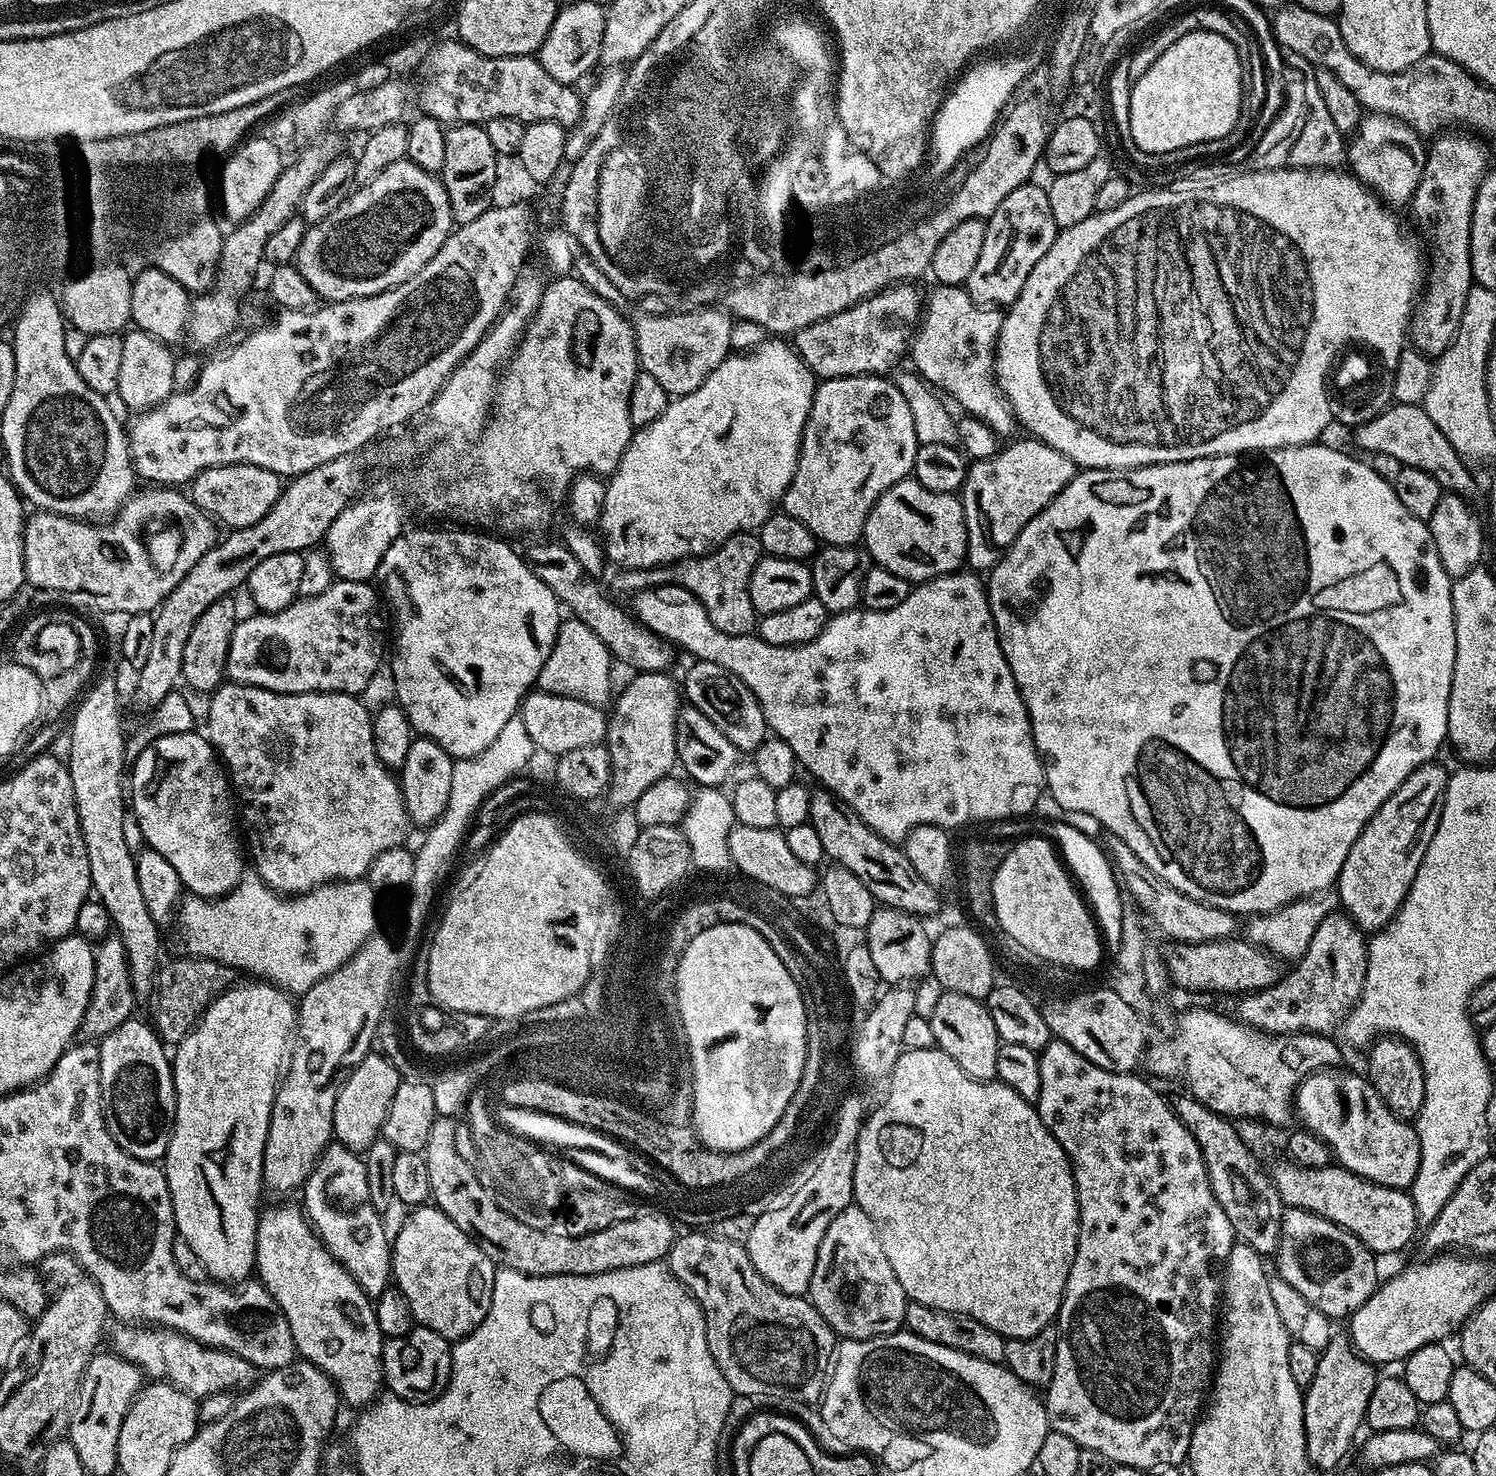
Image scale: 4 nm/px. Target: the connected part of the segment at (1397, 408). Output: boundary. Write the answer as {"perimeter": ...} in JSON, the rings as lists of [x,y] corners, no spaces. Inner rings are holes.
{"perimeter":[[[1393,403],[1391,407],[1370,417],[1365,424],[1357,426],[1357,446],[1365,454],[1390,454],[1393,458],[1398,458],[1400,465],[1405,468],[1426,470],[1426,474],[1430,474],[1430,478],[1434,478],[1434,482],[1438,482],[1444,492],[1472,498],[1476,492],[1473,469],[1464,462],[1449,439],[1430,420],[1430,415],[1423,406]]]}

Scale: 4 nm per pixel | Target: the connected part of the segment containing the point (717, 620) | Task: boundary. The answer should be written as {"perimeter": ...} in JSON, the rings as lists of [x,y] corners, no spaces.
{"perimeter":[[[749,530],[734,534],[720,548],[706,553],[705,556],[692,556],[689,560],[678,560],[675,564],[659,568],[617,571],[615,573],[617,575],[616,584],[620,588],[633,588],[632,590],[655,588],[658,584],[677,584],[690,590],[690,594],[694,594],[694,598],[698,598],[698,602],[702,602],[702,606],[706,606],[706,614],[710,614],[710,622],[714,622],[714,626],[718,626],[718,630],[722,630],[726,634],[747,636],[755,633],[758,628],[758,613],[750,602],[748,587],[750,586],[750,574],[754,574],[754,566],[760,561],[761,555],[760,537],[755,531]]]}

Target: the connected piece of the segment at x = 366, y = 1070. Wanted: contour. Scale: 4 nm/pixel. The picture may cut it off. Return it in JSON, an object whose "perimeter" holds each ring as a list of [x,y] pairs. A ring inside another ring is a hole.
{"perimeter":[[[370,1054],[358,1062],[340,1088],[334,1102],[334,1126],[332,1134],[335,1143],[346,1146],[351,1152],[364,1154],[375,1140],[381,1139],[390,1101],[394,1090],[398,1090],[401,1077],[398,1070],[383,1055]]]}

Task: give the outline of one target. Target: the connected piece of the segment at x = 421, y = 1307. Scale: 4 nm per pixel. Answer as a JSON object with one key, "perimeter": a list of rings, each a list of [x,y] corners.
{"perimeter":[[[416,1206],[404,1220],[404,1225],[397,1230],[391,1241],[392,1250],[392,1280],[395,1287],[410,1302],[413,1321],[419,1327],[434,1330],[434,1334],[442,1334],[449,1342],[463,1340],[472,1335],[472,1331],[480,1327],[483,1320],[488,1319],[490,1298],[496,1289],[497,1265],[473,1242],[468,1235],[440,1208],[435,1206]]]}

